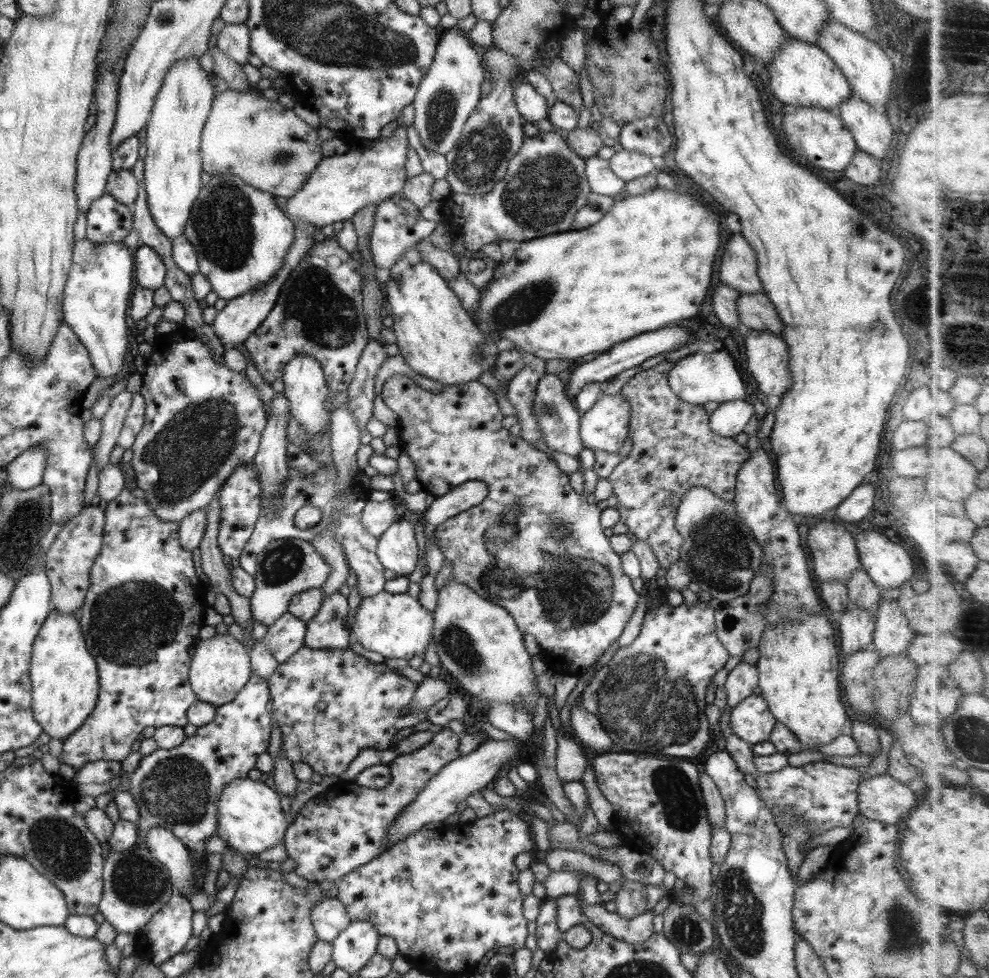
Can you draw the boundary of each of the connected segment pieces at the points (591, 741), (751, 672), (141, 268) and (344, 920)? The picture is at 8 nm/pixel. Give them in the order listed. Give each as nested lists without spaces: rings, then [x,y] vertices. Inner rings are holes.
[[[577,703],[570,707],[569,717],[573,738],[585,744],[595,756],[609,753],[613,743],[594,714],[587,712]]]
[[[742,661],[737,663],[734,669],[728,672],[723,685],[727,706],[733,708],[747,696],[753,695],[757,683],[758,672],[754,665]]]
[[[140,244],[136,248],[134,268],[138,286],[155,290],[163,284],[165,267],[160,257],[148,246]]]
[[[323,897],[311,907],[310,924],[318,940],[333,943],[333,940],[350,923],[347,911],[335,897]]]

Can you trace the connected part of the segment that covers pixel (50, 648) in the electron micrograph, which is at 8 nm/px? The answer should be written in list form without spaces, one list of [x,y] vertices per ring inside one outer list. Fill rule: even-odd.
[[[51,609],[45,617],[32,644],[29,678],[33,719],[51,739],[62,741],[69,737],[91,714],[98,695],[97,663],[87,651],[77,613],[57,613]]]

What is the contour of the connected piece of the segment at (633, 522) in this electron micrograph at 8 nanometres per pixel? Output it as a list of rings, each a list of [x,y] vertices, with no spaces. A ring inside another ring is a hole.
[[[661,361],[651,368],[638,371],[620,388],[619,393],[629,402],[628,432],[631,434],[631,451],[606,478],[612,495],[617,499],[614,508],[617,509],[620,522],[627,527],[628,535],[633,540],[643,540],[651,548],[658,565],[665,569],[677,560],[682,542],[674,528],[682,495],[689,488],[703,486],[715,498],[733,501],[737,472],[749,454],[747,448],[736,444],[732,437],[720,438],[709,429],[709,413],[703,409],[703,405],[690,405],[673,394],[667,382],[667,375],[673,365],[675,362]]]

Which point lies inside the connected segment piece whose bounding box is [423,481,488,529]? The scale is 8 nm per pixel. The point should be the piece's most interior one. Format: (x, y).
(469, 494)

